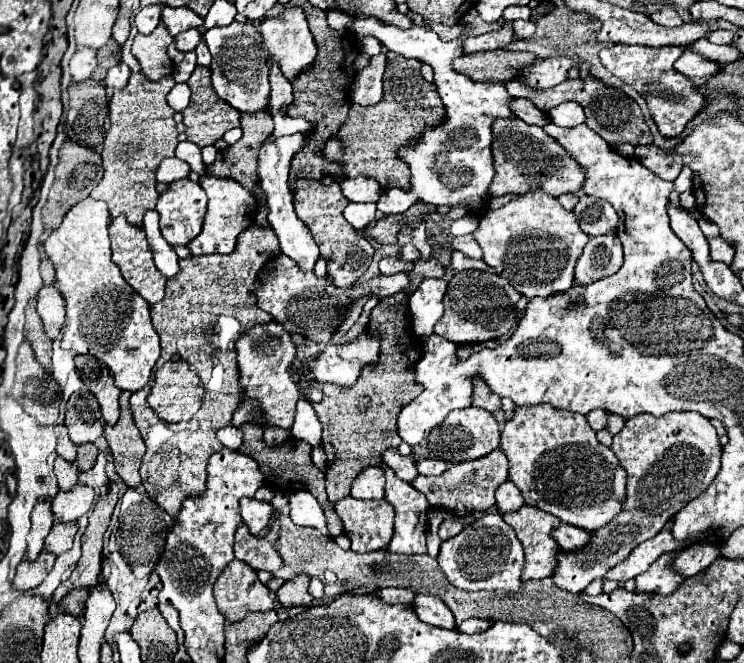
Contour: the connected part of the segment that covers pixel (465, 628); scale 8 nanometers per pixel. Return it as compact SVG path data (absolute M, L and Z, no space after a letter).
M472 618L472 620L464 620L458 630L464 632L464 634L476 634L476 632L484 632L488 630L492 624L488 620L478 620L478 618Z

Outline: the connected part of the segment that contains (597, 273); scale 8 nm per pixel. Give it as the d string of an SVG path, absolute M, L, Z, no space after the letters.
M602 236L590 238L582 256L576 262L574 270L574 286L586 286L600 278L612 276L622 266L622 244L618 236Z

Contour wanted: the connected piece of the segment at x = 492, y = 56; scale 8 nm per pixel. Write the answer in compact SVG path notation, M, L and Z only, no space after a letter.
M492 50L462 54L452 62L452 68L474 82L508 82L522 70L522 66L528 66L534 60L536 56L532 52Z

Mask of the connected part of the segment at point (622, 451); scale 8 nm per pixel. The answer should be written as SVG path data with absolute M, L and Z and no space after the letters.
M670 412L660 418L638 414L628 418L610 448L628 474L626 500L622 512L592 532L584 548L572 552L562 550L562 554L558 554L552 582L566 592L584 592L590 582L604 578L606 572L626 560L638 544L654 538L678 510L698 498L720 470L722 446L718 434L710 420L698 412Z

